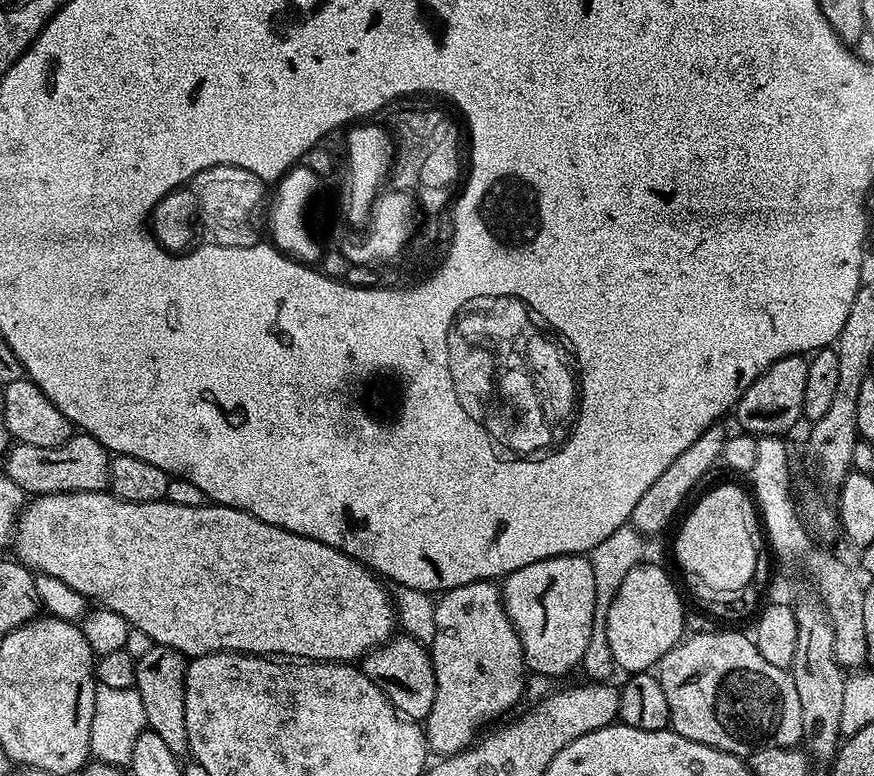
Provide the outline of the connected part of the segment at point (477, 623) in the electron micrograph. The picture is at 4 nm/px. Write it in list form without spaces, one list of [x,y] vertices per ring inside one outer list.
[[[479,580],[458,586],[443,593],[435,606],[436,629],[430,651],[436,693],[426,721],[426,735],[429,749],[443,758],[463,752],[481,735],[483,724],[510,711],[524,692],[526,696],[526,665],[522,642],[504,609],[499,583]]]

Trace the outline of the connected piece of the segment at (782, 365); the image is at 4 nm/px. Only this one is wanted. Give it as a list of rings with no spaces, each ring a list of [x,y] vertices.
[[[803,355],[787,356],[774,362],[760,377],[742,394],[734,409],[734,417],[741,424],[743,431],[749,436],[783,437],[796,423],[801,423],[806,398],[806,374],[808,360]]]

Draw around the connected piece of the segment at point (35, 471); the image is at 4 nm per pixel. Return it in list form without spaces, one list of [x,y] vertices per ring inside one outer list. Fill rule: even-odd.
[[[73,434],[62,446],[39,448],[13,443],[3,457],[2,471],[29,497],[59,492],[103,492],[110,478],[110,453],[92,436]]]

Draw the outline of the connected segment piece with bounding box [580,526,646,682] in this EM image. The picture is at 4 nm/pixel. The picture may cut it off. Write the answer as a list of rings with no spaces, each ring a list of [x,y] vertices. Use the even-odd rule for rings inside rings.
[[[631,526],[614,530],[610,538],[598,542],[590,553],[592,569],[594,570],[594,626],[590,630],[590,642],[586,642],[586,654],[582,654],[580,668],[585,672],[587,679],[592,682],[608,682],[613,678],[612,672],[617,671],[614,658],[610,654],[610,642],[606,642],[606,614],[610,610],[610,602],[614,602],[614,594],[618,594],[618,586],[634,570],[634,566],[645,559],[645,537]]]

